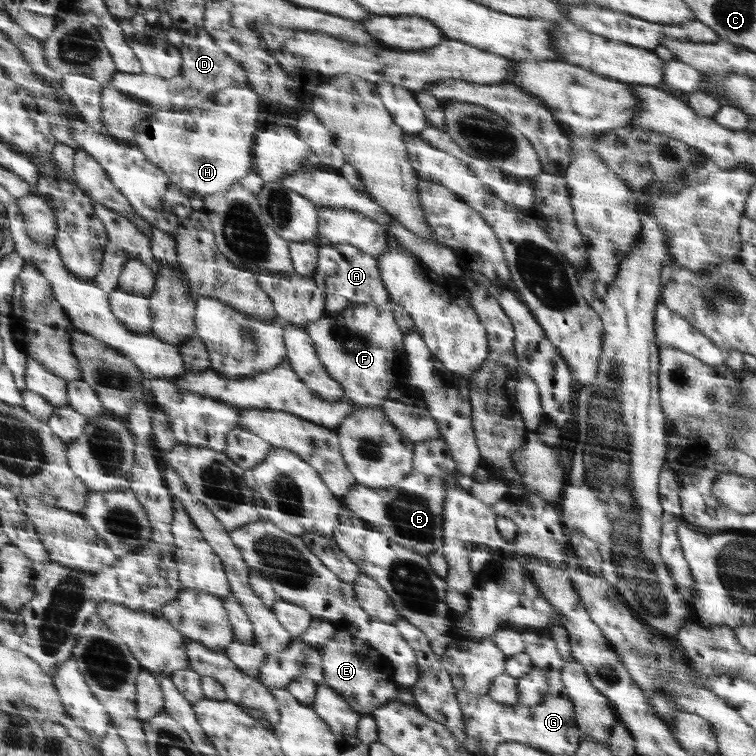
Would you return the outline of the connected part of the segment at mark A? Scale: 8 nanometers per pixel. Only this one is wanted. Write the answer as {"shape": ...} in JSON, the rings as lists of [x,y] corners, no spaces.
{"shape":[[[350,244],[321,245],[319,249],[318,270],[312,276],[324,294],[340,294],[353,304],[390,303],[388,291],[384,286],[377,258]]]}

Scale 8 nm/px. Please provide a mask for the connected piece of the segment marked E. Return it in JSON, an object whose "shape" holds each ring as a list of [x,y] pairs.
{"shape":[[[340,628],[338,630],[340,636],[336,636],[336,640],[319,648],[323,662],[324,684],[338,692],[355,712],[362,716],[372,714],[382,705],[396,701],[397,685],[392,674],[377,670],[376,664],[378,664],[378,658],[382,658],[381,654],[376,652],[372,645],[354,638],[353,634],[348,634],[344,630],[346,629]]]}

